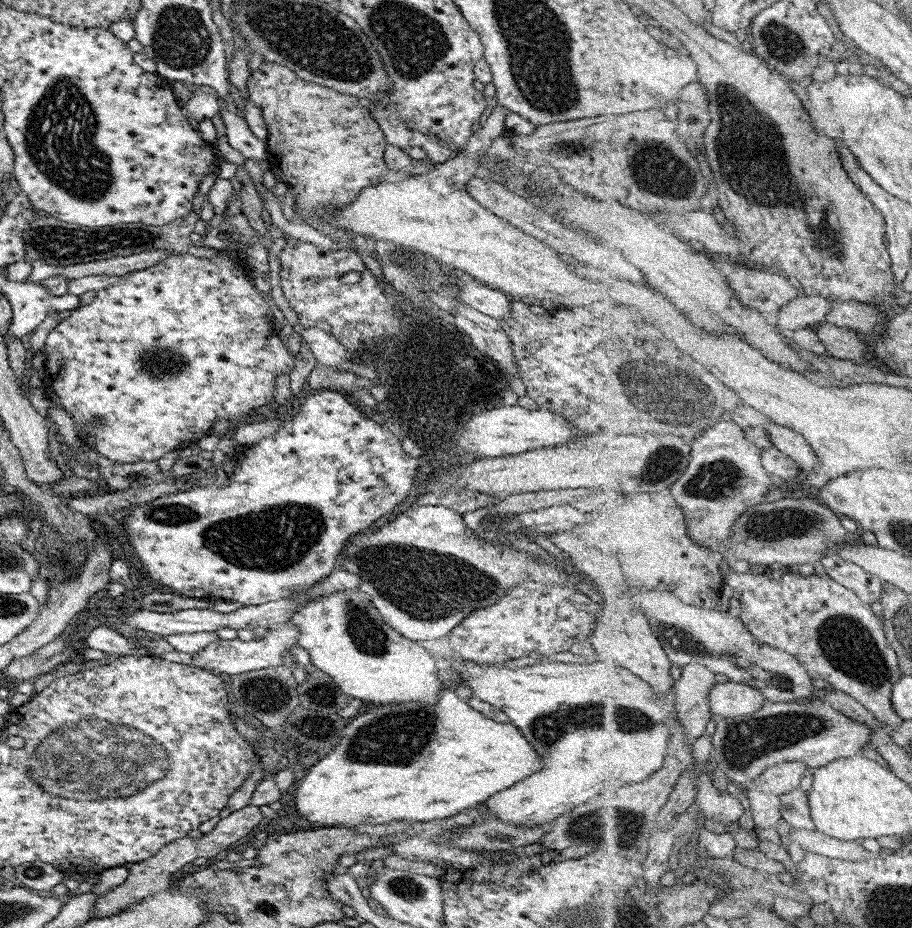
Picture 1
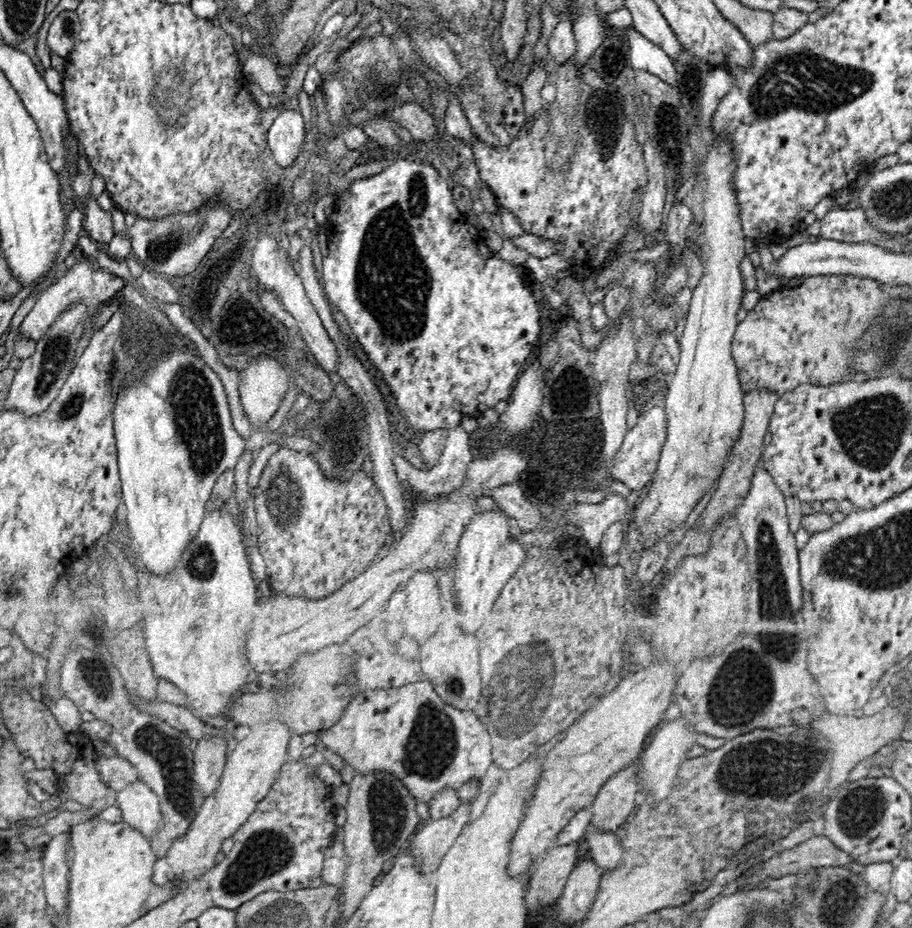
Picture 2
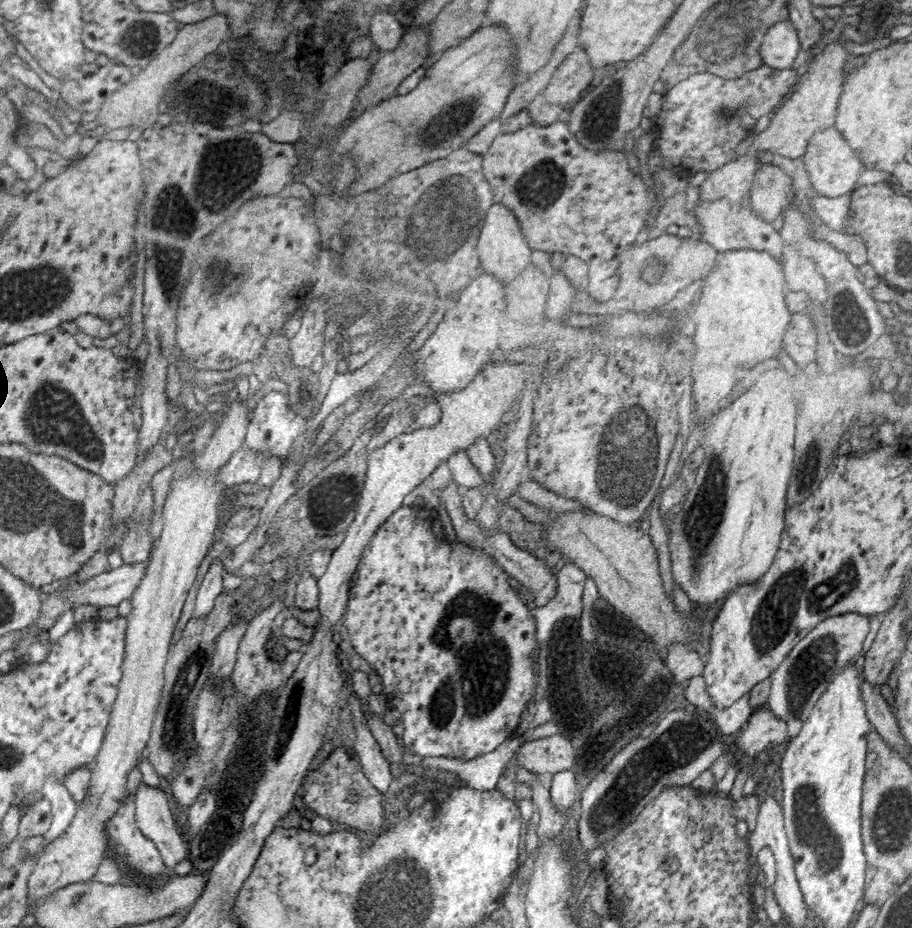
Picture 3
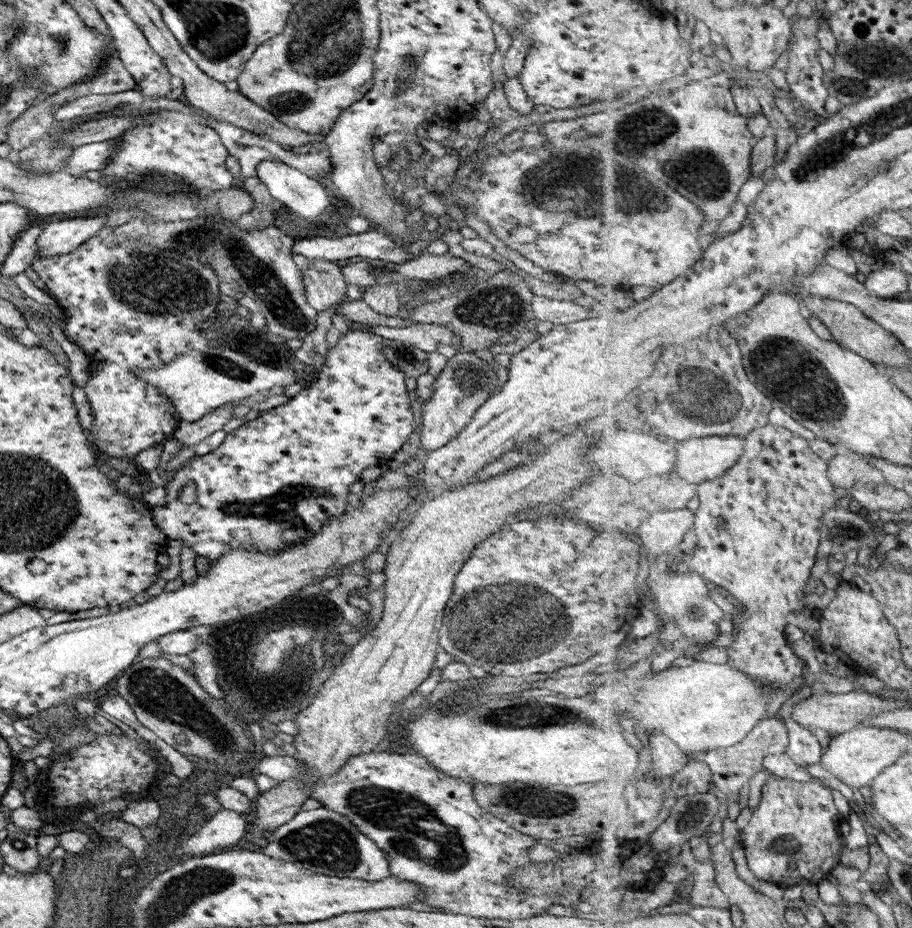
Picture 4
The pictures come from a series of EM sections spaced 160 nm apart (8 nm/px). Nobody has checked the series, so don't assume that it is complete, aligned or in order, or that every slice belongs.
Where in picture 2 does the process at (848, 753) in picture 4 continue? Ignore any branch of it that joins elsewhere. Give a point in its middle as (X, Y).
(139, 808)

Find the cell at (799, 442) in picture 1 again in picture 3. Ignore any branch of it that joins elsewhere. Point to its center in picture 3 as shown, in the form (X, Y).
(574, 75)

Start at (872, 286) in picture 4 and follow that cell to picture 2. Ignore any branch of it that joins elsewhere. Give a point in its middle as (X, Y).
(605, 850)

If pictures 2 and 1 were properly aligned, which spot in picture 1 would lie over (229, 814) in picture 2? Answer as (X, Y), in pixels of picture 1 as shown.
(812, 681)

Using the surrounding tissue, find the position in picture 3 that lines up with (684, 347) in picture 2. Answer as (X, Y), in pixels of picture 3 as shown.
(209, 532)

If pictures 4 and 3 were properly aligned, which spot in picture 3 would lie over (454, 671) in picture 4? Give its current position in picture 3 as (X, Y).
(657, 513)

